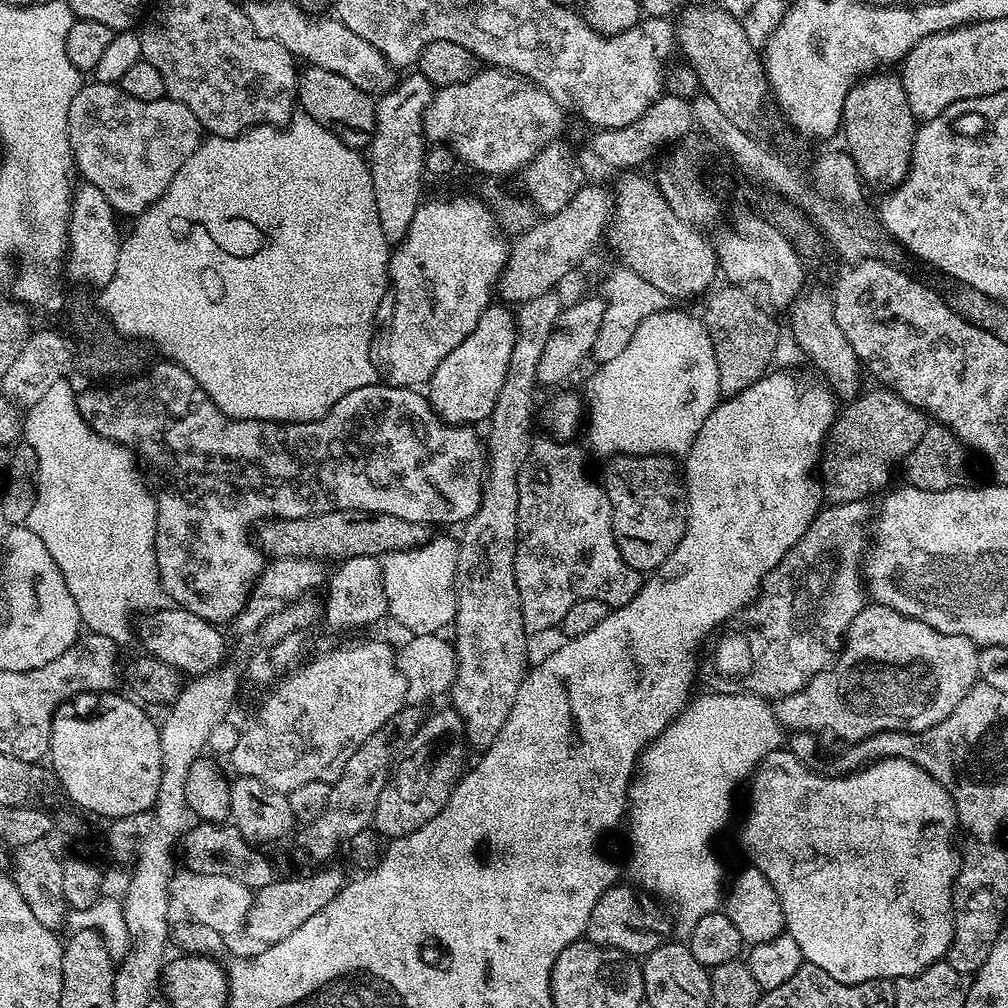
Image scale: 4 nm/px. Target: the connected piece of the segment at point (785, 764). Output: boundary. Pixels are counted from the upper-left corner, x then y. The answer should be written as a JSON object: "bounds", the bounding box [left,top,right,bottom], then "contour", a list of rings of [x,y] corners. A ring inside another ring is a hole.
{"bounds":[740,750,961,984],"contour":[[[777,750],[766,754],[766,758],[762,758],[762,762],[756,765],[756,770],[750,777],[752,789],[748,792],[748,813],[745,814],[744,825],[740,828],[740,848],[748,855],[747,863],[766,874],[766,878],[770,878],[770,886],[774,886],[782,902],[786,935],[798,942],[807,963],[818,966],[818,970],[826,970],[830,978],[843,984],[861,984],[871,980],[895,982],[904,976],[918,974],[926,970],[926,966],[945,959],[954,934],[952,887],[955,886],[956,876],[960,872],[961,857],[957,844],[956,807],[952,795],[933,776],[926,774],[926,770],[902,758],[880,760],[866,768],[844,774],[848,776],[819,776],[818,773],[816,768],[808,768],[801,760],[794,758],[792,752]]]}

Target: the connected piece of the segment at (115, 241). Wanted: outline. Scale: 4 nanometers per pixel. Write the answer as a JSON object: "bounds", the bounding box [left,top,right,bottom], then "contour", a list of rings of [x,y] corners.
{"bounds":[66,182,122,286],"contour":[[[87,182],[81,183],[75,189],[72,197],[72,217],[69,222],[69,244],[66,263],[67,275],[72,275],[80,284],[94,284],[101,286],[108,284],[114,278],[114,270],[118,266],[118,254],[122,247],[122,232],[116,229],[117,213],[112,211],[110,202],[102,190],[98,190],[92,184]]]}

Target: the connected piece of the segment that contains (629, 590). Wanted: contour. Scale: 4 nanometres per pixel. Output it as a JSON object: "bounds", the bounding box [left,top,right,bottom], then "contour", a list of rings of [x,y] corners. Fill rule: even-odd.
{"bounds":[514,438,642,633],"contour":[[[547,438],[548,440],[533,439],[532,448],[528,451],[528,461],[521,468],[518,474],[518,526],[516,527],[516,557],[514,558],[514,578],[518,586],[520,595],[520,605],[522,606],[522,622],[525,633],[544,632],[547,628],[555,629],[562,622],[564,612],[574,606],[582,598],[595,598],[598,602],[608,605],[609,609],[620,608],[634,594],[638,594],[642,583],[641,573],[635,572],[631,566],[622,558],[620,548],[616,545],[616,538],[611,534],[605,534],[596,544],[596,500],[605,499],[604,489],[599,483],[592,481],[592,476],[588,473],[588,468],[584,465],[584,452],[580,448],[575,448],[575,443]]]}

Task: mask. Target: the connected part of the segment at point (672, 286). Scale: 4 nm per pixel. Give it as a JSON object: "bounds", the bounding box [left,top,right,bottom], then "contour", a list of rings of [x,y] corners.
{"bounds":[610,174,718,301],"contour":[[[636,174],[621,175],[624,177],[620,185],[614,188],[614,215],[610,221],[612,244],[624,259],[623,267],[641,275],[673,301],[703,297],[713,287],[712,279],[718,276],[713,241],[670,210],[670,202],[660,193],[655,179],[632,175]]]}

